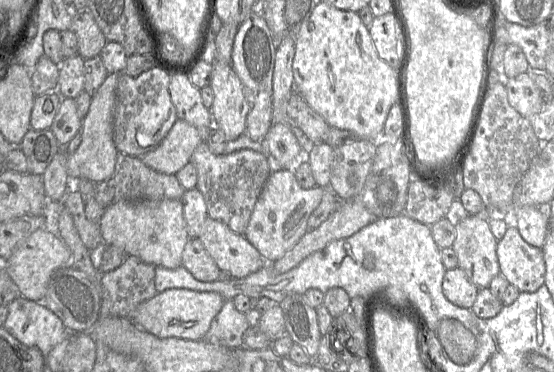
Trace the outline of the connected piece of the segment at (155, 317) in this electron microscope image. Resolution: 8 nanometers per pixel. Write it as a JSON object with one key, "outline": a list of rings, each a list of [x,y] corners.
{"outline":[[[168,289],[140,303],[130,320],[143,330],[159,337],[176,337],[186,340],[203,340],[214,317],[226,300],[217,292],[188,289]]]}

